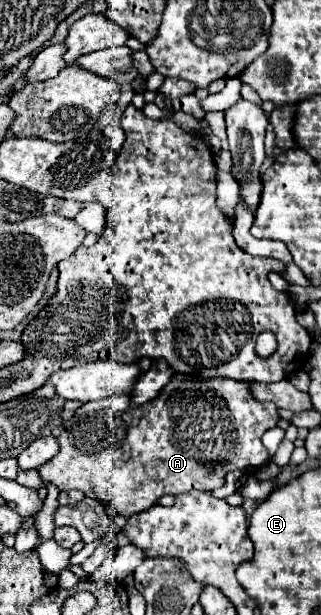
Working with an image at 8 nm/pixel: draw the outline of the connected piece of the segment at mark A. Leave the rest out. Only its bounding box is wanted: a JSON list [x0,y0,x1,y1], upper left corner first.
[38,374,280,518]

